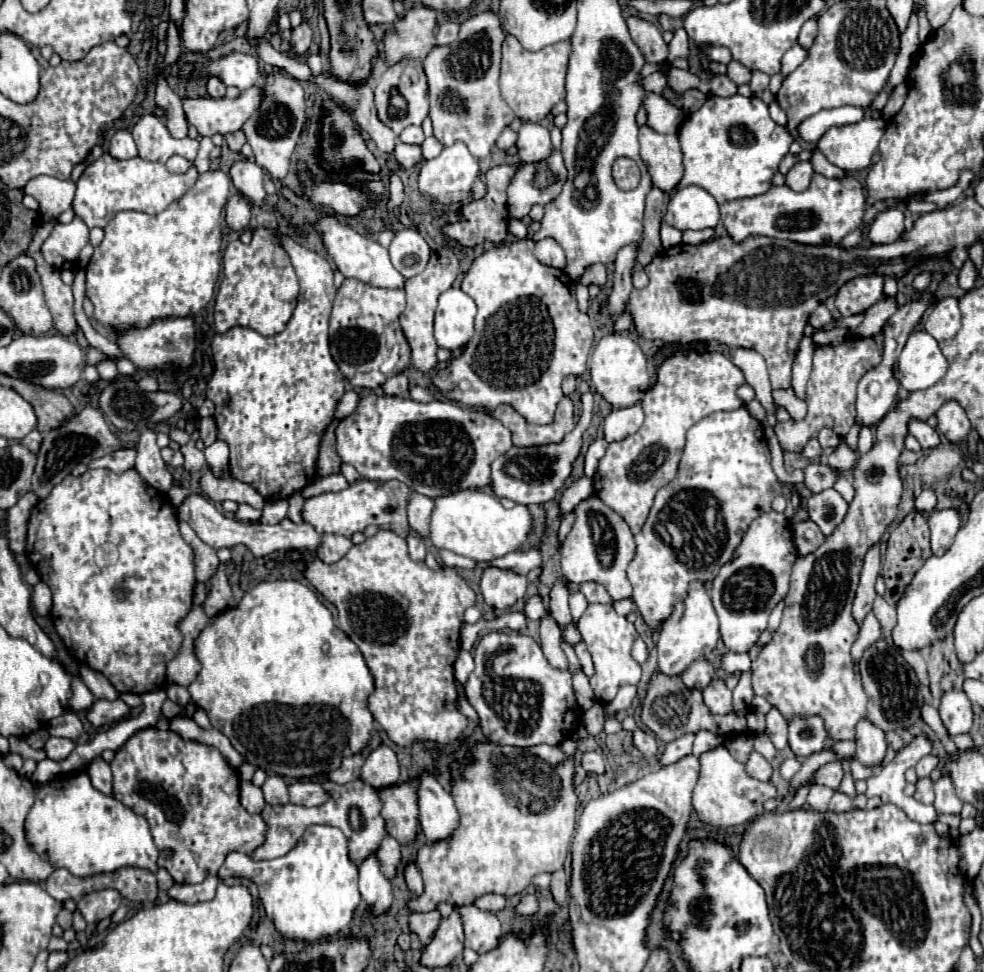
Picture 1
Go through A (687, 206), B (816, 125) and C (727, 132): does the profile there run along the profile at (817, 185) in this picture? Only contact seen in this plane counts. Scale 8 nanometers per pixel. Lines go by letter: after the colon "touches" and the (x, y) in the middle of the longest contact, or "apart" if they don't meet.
A: touches (719, 211)
B: apart
C: touches (744, 197)

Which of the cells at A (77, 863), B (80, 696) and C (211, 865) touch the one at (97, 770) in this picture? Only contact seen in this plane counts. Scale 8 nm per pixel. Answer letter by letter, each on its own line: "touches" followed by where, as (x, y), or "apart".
A: touches (94, 786)
B: apart
C: touches (111, 777)

